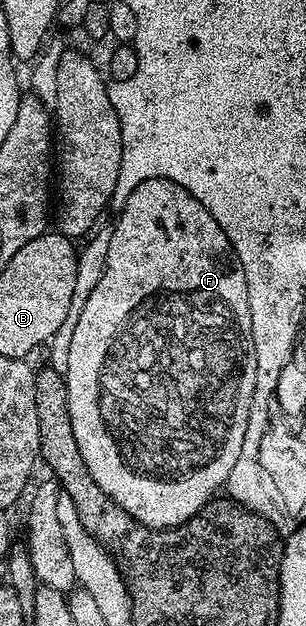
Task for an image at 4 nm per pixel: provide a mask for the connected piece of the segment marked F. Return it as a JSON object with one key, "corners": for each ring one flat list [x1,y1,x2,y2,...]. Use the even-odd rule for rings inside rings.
{"corners":[[164,177,145,179,140,185,133,187,129,199,125,199,125,203,118,213,119,218,113,221,112,239,109,244,108,259,105,261,104,274,101,275,101,279,97,280,96,287,90,292,89,299,86,300,85,307,81,310,81,317,77,322,77,327,74,328,73,343,70,344,69,365,65,374,67,398,69,399,69,419,73,423,73,439,77,439,81,459,85,459,85,467,89,467,89,475,93,475,93,483,97,483,97,487,101,487,101,491,105,491,105,495,112,497,118,505,125,507,125,511,129,511,129,515,133,515,133,519,145,523,151,529,173,529,177,525,184,525,193,515,197,515,197,511,205,508,218,494,215,492,218,489,220,492,226,486,229,471,233,471,233,462,237,459,237,455,241,455,241,443,245,440,245,427,249,423,249,403,253,399,253,387,255,386,255,352,253,351,253,327,249,315,249,291,245,283,245,271,237,259,234,247,231,246,231,240,225,235,225,231,221,231,221,227,217,227,217,219,213,219,213,215,209,215,209,211,205,207,201,207,201,203,197,203,197,199,193,199,193,195,189,195,189,191,185,191,185,187]]}

